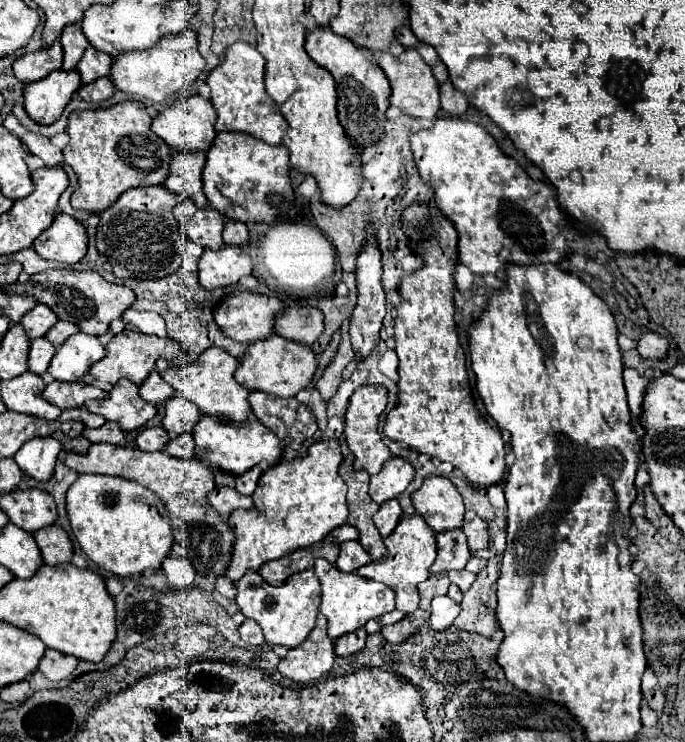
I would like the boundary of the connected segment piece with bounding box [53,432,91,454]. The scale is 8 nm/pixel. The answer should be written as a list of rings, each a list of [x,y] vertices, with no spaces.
[[[55,432],[55,434],[53,434],[53,438],[61,442],[61,446],[63,446],[63,450],[65,450],[65,452],[85,454],[85,452],[89,450],[89,446],[91,446],[91,442],[87,442],[87,438],[83,438],[83,436],[69,438],[69,436],[65,436],[63,432]]]

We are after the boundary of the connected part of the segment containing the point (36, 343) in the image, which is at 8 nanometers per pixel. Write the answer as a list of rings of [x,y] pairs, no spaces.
[[[35,338],[35,340],[31,340],[29,370],[41,376],[49,368],[49,362],[51,362],[53,356],[55,356],[55,346],[47,338]]]

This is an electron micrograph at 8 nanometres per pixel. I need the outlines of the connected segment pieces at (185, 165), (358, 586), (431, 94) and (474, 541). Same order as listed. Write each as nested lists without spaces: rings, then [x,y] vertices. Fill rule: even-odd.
[[[173,152],[171,158],[171,172],[165,180],[165,188],[181,198],[193,200],[199,208],[205,208],[207,198],[201,184],[205,152]]]
[[[315,560],[315,572],[319,576],[319,582],[323,586],[323,598],[319,604],[319,612],[327,616],[329,620],[329,638],[337,640],[343,634],[355,632],[357,628],[363,628],[371,618],[379,618],[395,608],[395,592],[375,580],[361,578],[357,572],[341,572],[335,568],[335,564],[327,560]]]
[[[411,48],[405,50],[399,58],[391,56],[391,54],[381,54],[379,58],[379,66],[385,72],[385,76],[391,82],[393,94],[391,94],[391,104],[401,108],[403,114],[413,116],[413,118],[425,118],[425,120],[435,120],[437,112],[439,112],[439,82],[435,80],[431,66],[425,64],[425,60]]]
[[[465,512],[465,522],[463,522],[463,532],[469,540],[471,552],[483,550],[489,546],[489,532],[487,532],[487,522],[481,520],[475,512]]]

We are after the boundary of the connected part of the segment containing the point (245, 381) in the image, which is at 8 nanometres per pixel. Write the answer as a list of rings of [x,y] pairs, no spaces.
[[[273,334],[267,340],[257,340],[247,346],[241,366],[235,372],[235,380],[249,390],[267,392],[279,398],[291,398],[299,390],[311,384],[315,370],[317,370],[317,358],[309,346],[293,340],[283,340],[281,336]]]

